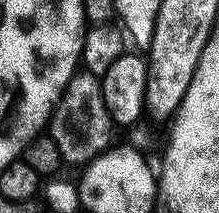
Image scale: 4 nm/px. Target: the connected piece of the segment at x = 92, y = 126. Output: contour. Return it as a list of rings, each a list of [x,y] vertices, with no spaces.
[[[77,72],[69,80],[61,100],[57,100],[49,123],[51,139],[53,144],[57,144],[64,163],[86,164],[103,153],[112,145],[111,130],[113,131],[113,123],[109,108],[105,104],[102,81],[96,75]]]

